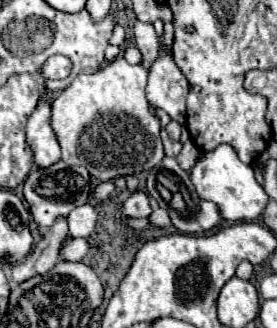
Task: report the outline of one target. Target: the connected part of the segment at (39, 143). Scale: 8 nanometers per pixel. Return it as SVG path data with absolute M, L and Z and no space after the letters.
M43 95L41 103L37 105L35 113L29 117L27 123L27 145L33 149L33 159L41 169L61 159L57 137L49 125L49 111L51 111L51 101Z

